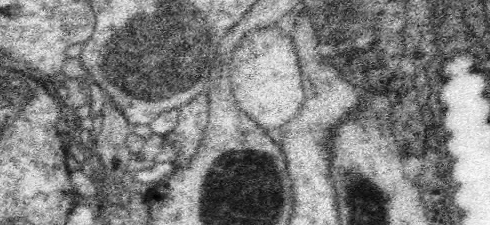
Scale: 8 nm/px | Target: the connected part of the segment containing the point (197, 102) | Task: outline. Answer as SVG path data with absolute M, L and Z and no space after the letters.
M203 92L197 98L178 107L177 125L172 132L163 134L163 144L169 143L177 151L177 158L171 160L171 173L185 163L191 162L199 148L207 128L208 104L207 94Z

